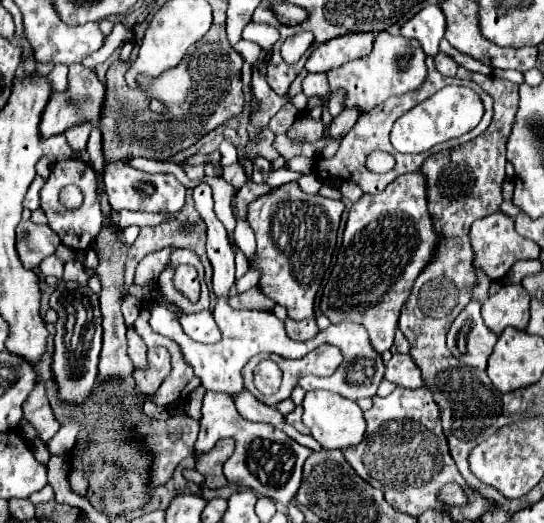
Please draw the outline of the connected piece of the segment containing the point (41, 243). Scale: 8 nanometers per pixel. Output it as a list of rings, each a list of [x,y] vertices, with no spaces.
[[[22,220],[16,228],[16,250],[20,262],[28,270],[36,270],[40,262],[56,252],[60,238],[48,228],[38,226],[32,220]]]

